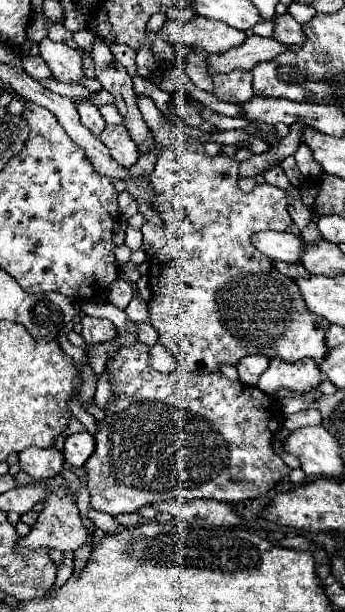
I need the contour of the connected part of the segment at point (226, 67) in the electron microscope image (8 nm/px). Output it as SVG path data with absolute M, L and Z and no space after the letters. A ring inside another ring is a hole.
M248 36L244 46L232 48L224 54L212 54L206 58L208 74L222 74L232 70L252 70L252 66L276 58L280 52L288 50L288 46L276 42L274 38Z

